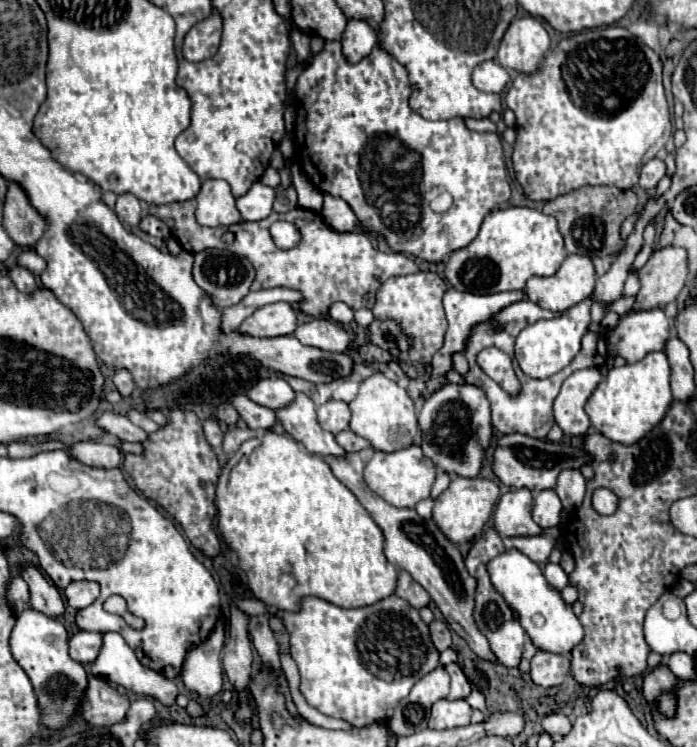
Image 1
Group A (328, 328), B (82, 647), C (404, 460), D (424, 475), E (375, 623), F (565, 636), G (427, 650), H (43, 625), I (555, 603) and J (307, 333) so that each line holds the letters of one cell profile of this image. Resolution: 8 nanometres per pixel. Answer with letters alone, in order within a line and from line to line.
A J
B
C D
E G
F I
H

